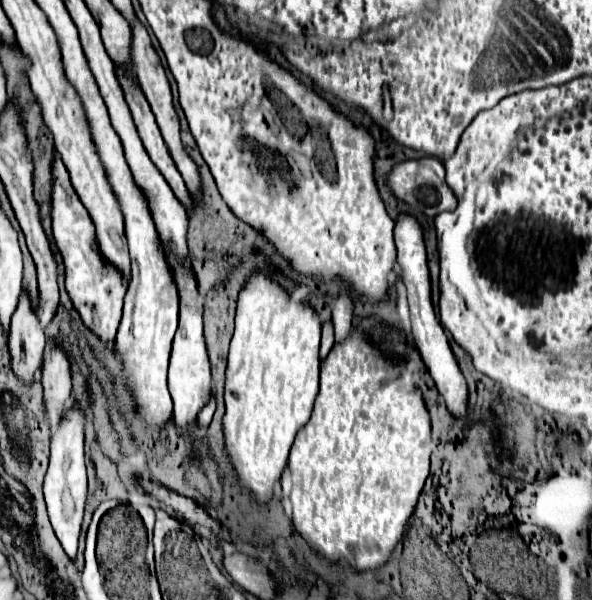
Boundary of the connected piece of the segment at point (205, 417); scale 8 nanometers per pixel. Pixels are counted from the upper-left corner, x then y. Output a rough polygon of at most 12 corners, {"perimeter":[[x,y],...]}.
{"perimeter":[[215,396],[203,406],[197,422],[209,426],[215,412]]}

